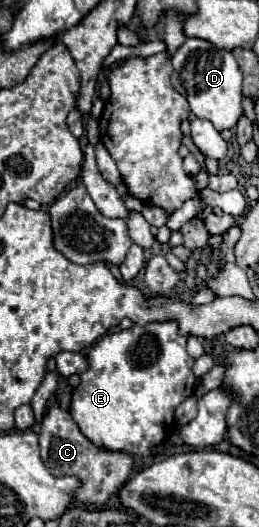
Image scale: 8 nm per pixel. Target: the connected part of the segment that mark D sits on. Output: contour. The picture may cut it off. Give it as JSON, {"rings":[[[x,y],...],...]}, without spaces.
{"rings":[[[187,38],[185,44],[173,54],[171,64],[173,64],[171,82],[175,90],[181,96],[185,96],[191,112],[197,118],[209,120],[219,132],[225,128],[237,126],[237,120],[243,114],[243,108],[241,108],[243,74],[229,50],[215,48],[211,42],[201,38]]]}

